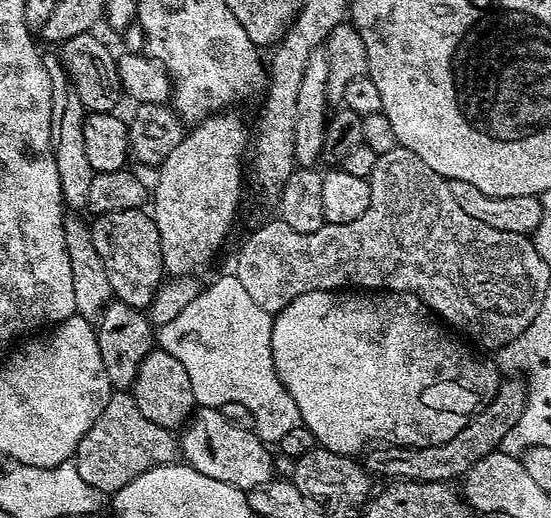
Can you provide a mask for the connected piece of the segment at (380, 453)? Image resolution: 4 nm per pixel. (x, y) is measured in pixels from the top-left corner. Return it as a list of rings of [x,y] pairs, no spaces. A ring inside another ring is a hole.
[[[503,379],[498,385],[498,393],[470,419],[470,424],[464,426],[464,430],[460,430],[456,438],[448,438],[448,442],[440,442],[440,446],[424,446],[423,448],[374,446],[365,453],[367,456],[366,460],[364,459],[364,467],[375,477],[387,476],[385,479],[390,482],[411,480],[412,482],[444,484],[457,481],[466,475],[469,468],[476,466],[480,458],[501,449],[508,430],[512,430],[512,426],[520,422],[520,414],[524,414],[527,391],[527,385],[521,379]]]

